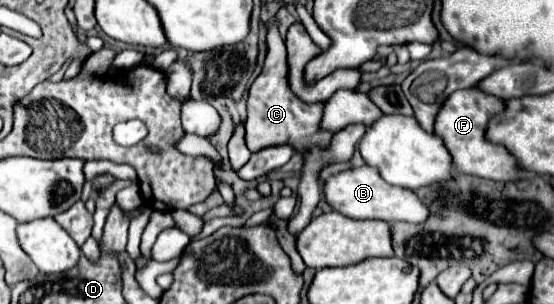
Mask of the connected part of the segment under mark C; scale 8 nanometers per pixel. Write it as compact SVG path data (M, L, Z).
M274 22L268 28L266 36L268 56L260 76L254 80L248 92L248 118L246 118L246 144L250 152L258 152L258 148L268 148L274 144L292 144L298 152L306 146L320 144L326 146L332 138L330 132L320 132L320 112L324 104L304 104L298 100L288 88L288 62L286 62L286 46L278 34L278 24Z

